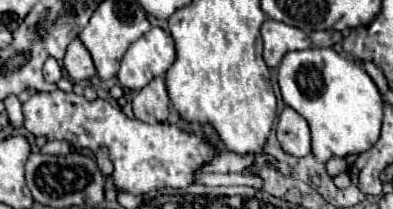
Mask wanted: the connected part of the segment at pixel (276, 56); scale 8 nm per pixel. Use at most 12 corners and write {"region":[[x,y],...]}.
{"region":[[266,19],[264,61],[276,67],[288,51],[310,47],[302,29]]}

